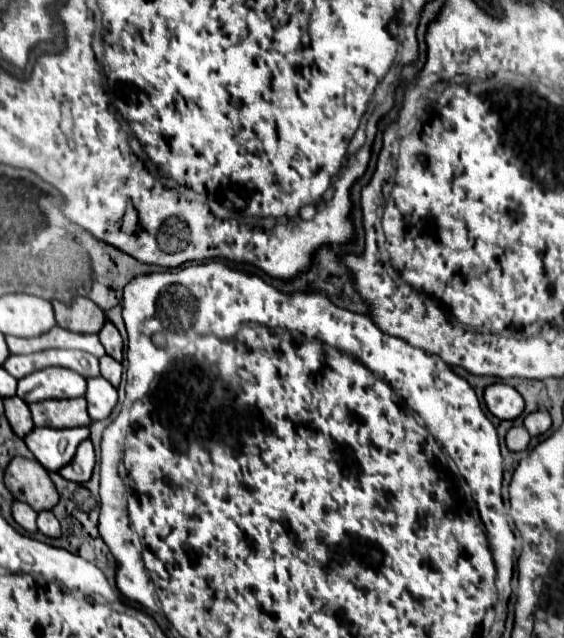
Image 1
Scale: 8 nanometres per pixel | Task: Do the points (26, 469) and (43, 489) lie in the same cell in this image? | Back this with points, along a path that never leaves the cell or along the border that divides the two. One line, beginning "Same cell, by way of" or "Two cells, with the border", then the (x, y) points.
Same cell, by way of (41, 491)

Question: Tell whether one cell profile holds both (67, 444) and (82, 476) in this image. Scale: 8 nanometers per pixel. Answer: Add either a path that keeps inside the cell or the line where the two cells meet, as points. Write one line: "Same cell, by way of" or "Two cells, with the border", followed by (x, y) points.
Two cells, with the border (58, 472), (63, 466), (71, 462), (75, 457), (77, 448), (86, 439), (89, 439)

